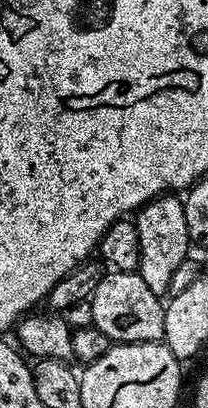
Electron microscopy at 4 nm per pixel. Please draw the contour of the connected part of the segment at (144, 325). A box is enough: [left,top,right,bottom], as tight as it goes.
[90,270,164,344]

